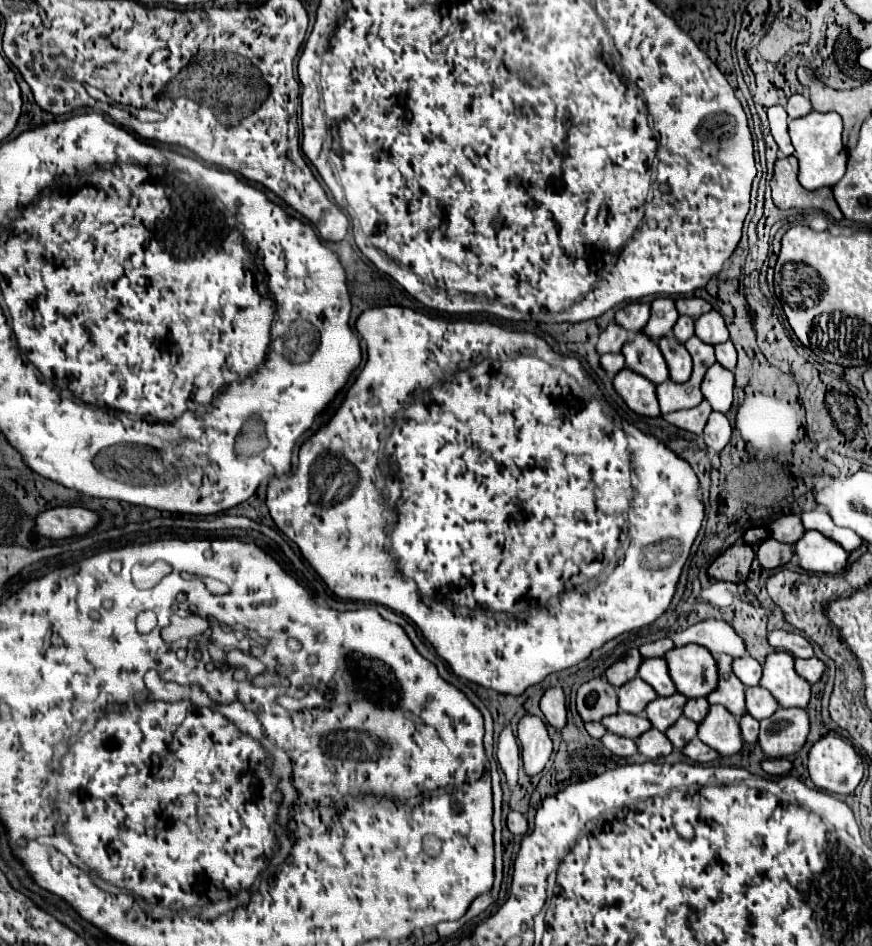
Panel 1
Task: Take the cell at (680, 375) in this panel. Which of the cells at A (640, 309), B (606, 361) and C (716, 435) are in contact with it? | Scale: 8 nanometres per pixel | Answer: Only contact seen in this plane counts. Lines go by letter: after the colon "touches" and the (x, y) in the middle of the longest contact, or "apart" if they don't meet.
A: apart
B: apart
C: apart

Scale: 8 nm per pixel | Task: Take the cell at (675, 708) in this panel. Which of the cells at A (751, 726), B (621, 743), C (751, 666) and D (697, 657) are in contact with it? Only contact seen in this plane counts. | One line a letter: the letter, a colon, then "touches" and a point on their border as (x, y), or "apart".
A: apart
B: apart
C: apart
D: touches (683, 694)

